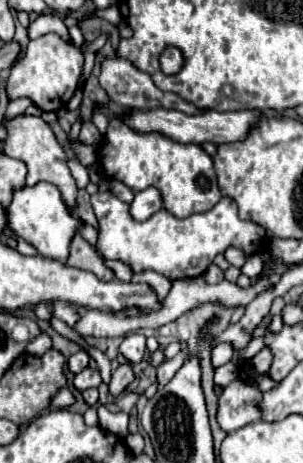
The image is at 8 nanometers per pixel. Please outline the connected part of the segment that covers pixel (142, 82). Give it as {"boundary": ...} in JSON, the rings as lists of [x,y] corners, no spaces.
{"boundary":[[[118,57],[104,59],[104,63],[102,63],[102,73],[100,73],[100,85],[106,89],[106,93],[110,95],[112,101],[116,101],[118,105],[128,107],[128,109],[158,109],[158,107],[162,107],[162,109],[176,109],[176,111],[182,111],[182,113],[186,113],[186,115],[198,115],[198,113],[202,113],[202,109],[194,107],[190,101],[182,99],[180,95],[176,95],[176,93],[166,93],[166,91],[158,89],[158,87],[152,83],[150,75],[146,75],[146,73],[140,71],[140,69],[136,69],[136,67],[134,67],[130,61],[126,61],[126,59],[118,59]]]}

